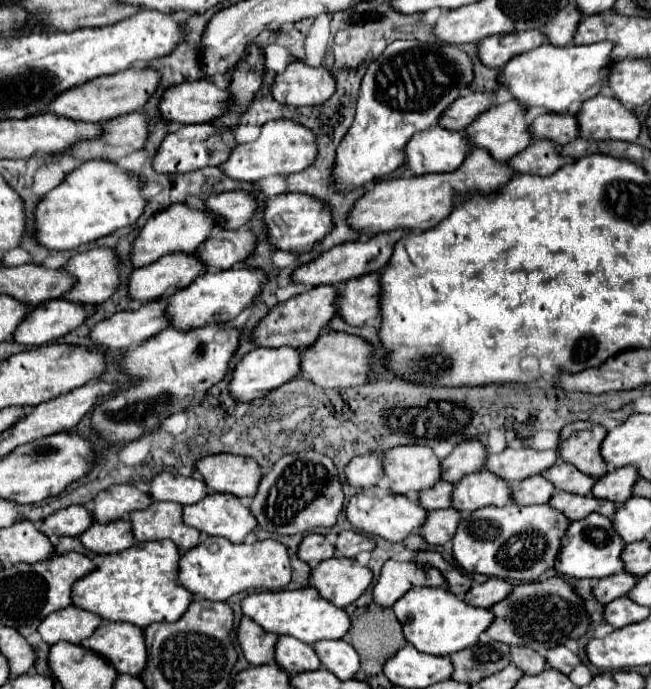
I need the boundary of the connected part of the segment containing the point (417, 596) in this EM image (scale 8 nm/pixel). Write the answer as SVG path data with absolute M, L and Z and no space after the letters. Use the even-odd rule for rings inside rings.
M416 588L408 590L392 606L398 622L402 624L406 640L420 652L432 656L450 656L452 652L460 652L478 642L480 634L492 624L492 612L486 608L474 608L450 594L444 588Z

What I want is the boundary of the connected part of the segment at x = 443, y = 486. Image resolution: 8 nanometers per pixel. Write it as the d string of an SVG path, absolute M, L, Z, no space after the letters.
M438 480L432 488L420 490L418 492L418 504L424 510L436 510L436 508L448 508L450 506L450 494L452 494L452 484Z

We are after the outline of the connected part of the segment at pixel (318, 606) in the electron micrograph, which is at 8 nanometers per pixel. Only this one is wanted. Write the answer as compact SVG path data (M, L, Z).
M298 588L298 590L278 590L278 592L256 592L242 600L242 614L258 622L266 632L278 636L294 636L306 644L314 644L318 640L338 640L348 632L350 618L342 608L332 606L332 602L324 600L314 588Z

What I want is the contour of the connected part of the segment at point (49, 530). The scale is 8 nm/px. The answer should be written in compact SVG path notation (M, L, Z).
M68 506L46 516L40 524L40 532L52 536L80 536L92 524L92 514L86 506Z

